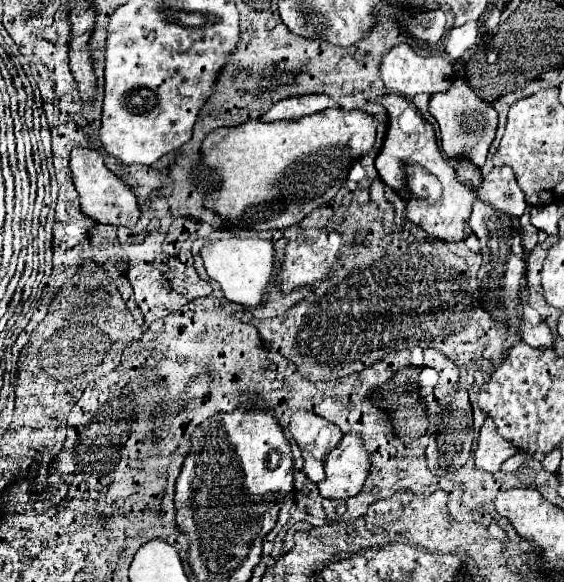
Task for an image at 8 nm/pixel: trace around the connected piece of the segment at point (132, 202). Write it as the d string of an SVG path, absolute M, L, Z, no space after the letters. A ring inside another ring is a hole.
M75 148L71 156L71 172L73 182L81 198L81 210L89 218L101 224L113 224L113 226L135 226L139 218L139 202L129 184L125 184L119 176L115 176L105 164L99 152L89 148Z

